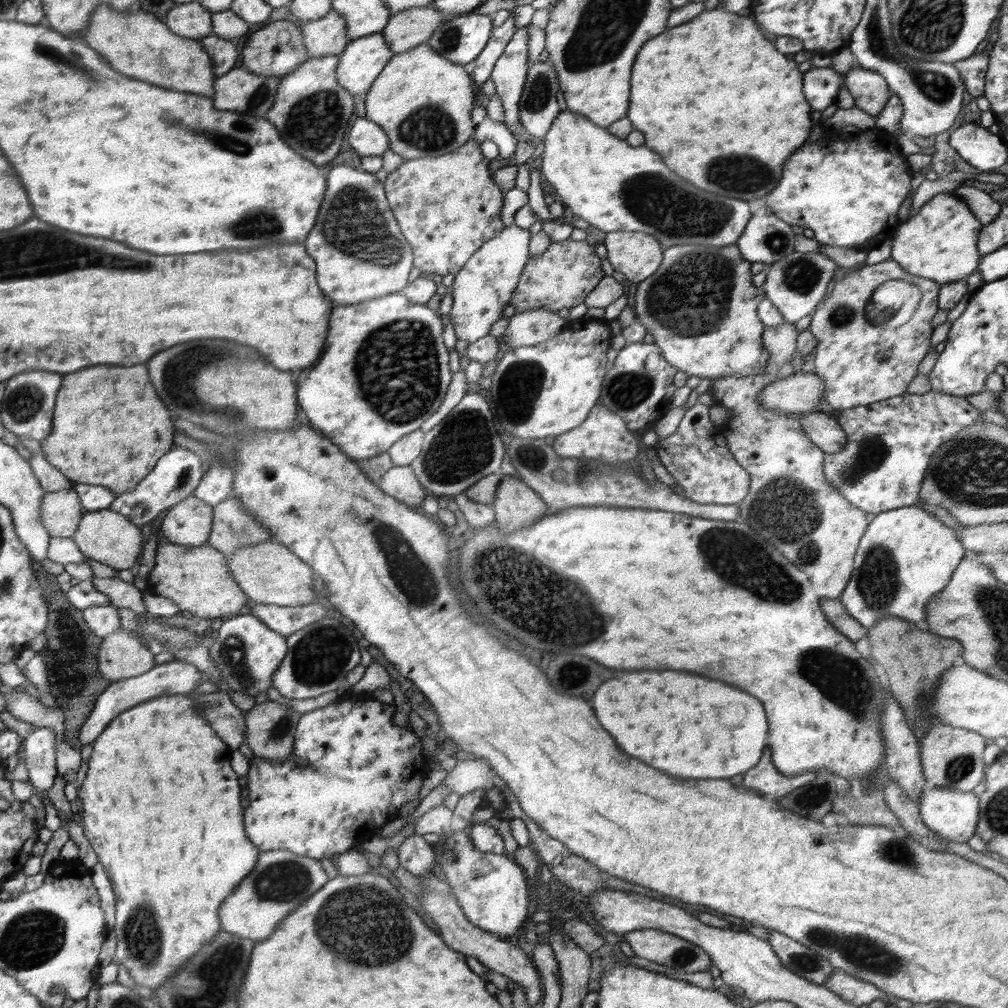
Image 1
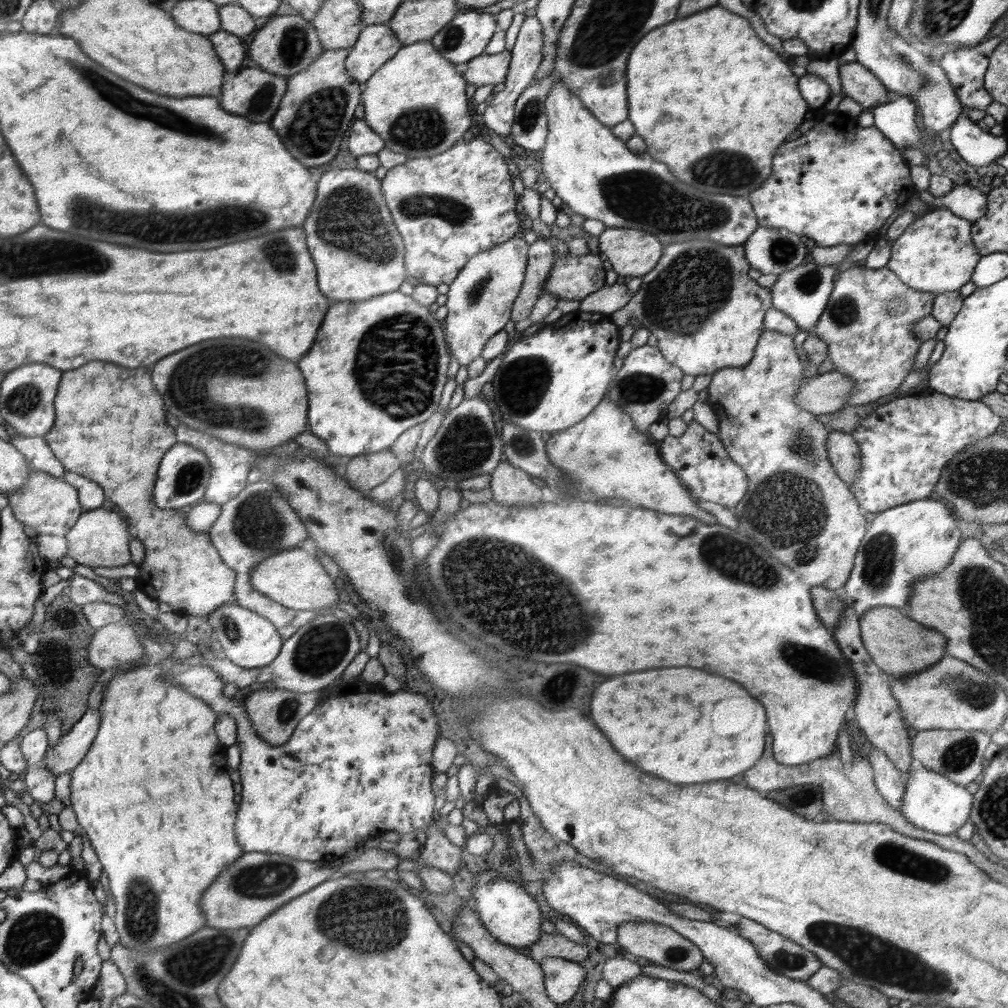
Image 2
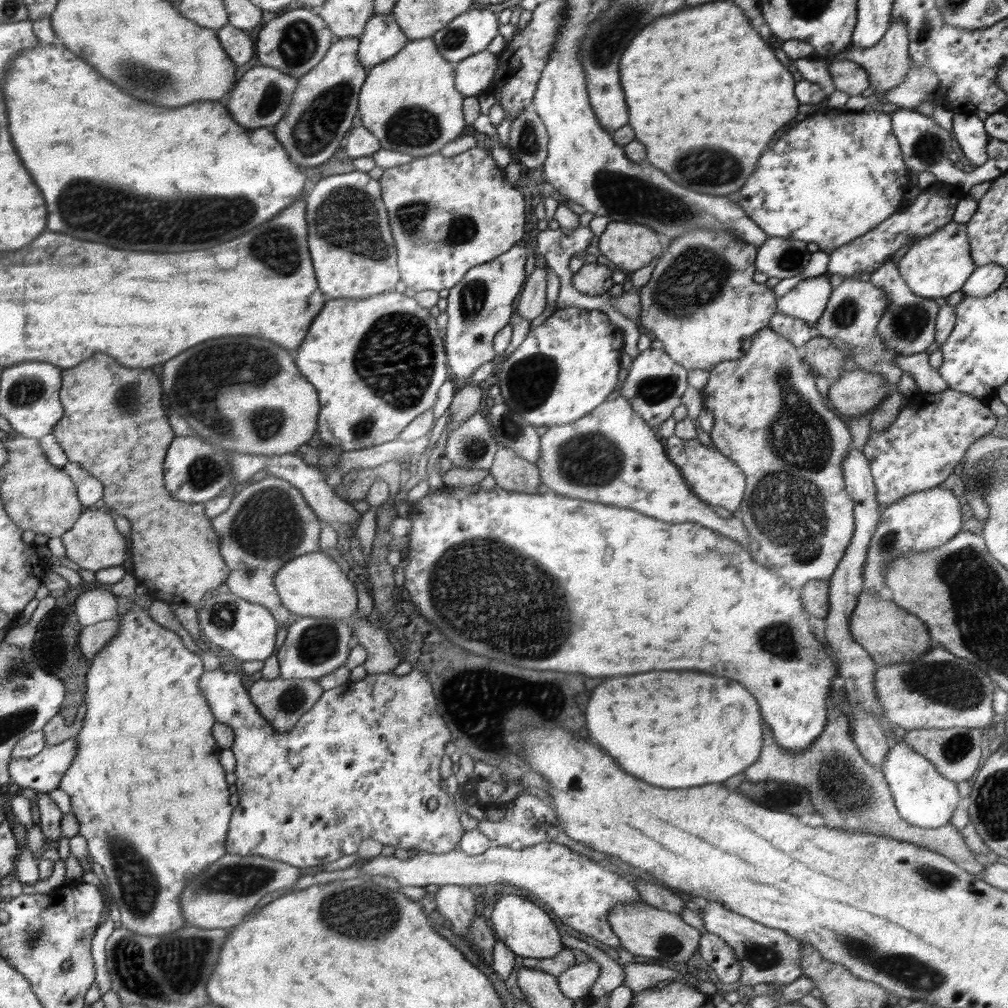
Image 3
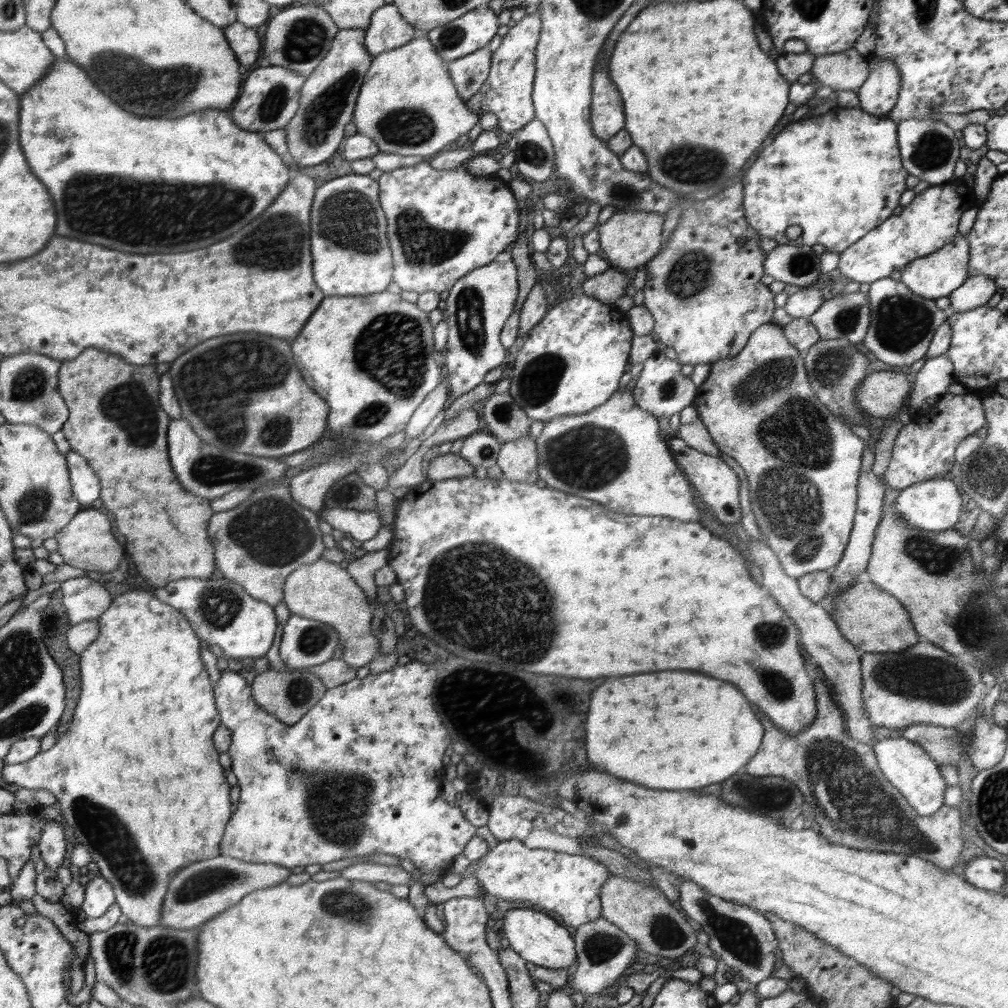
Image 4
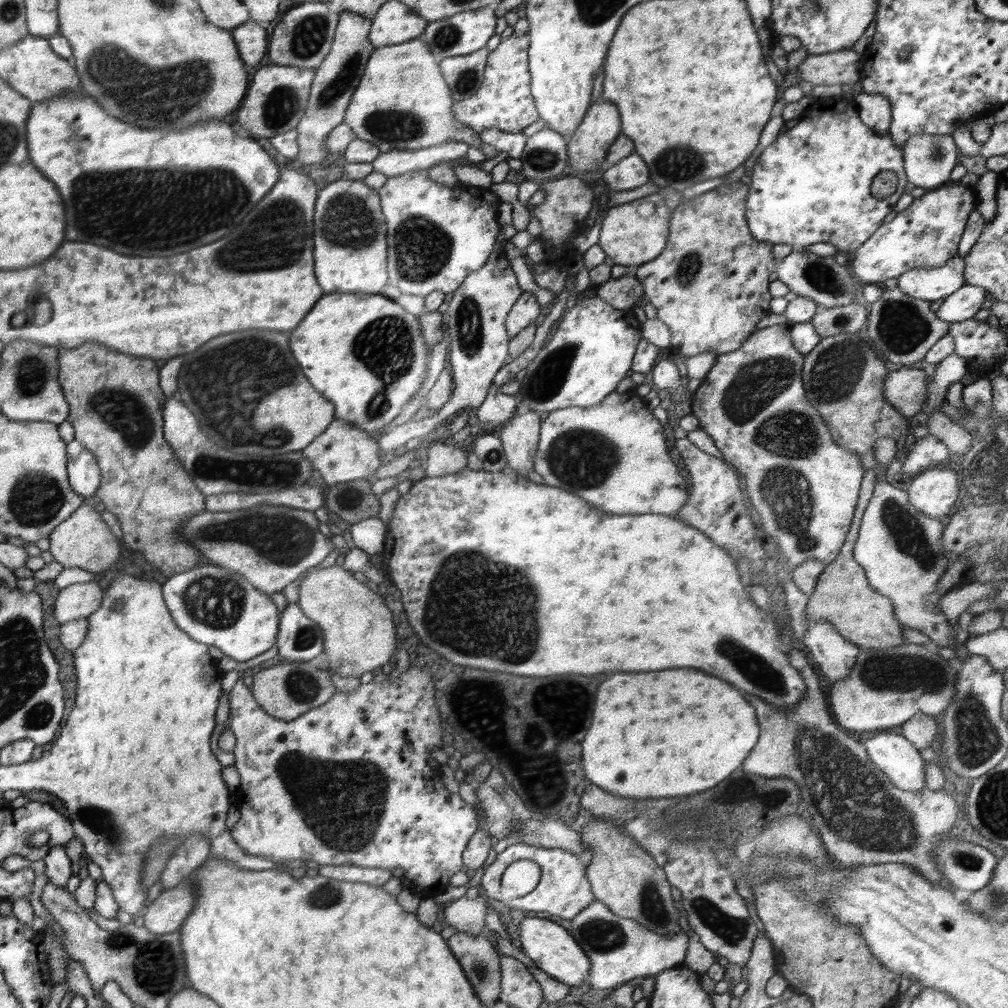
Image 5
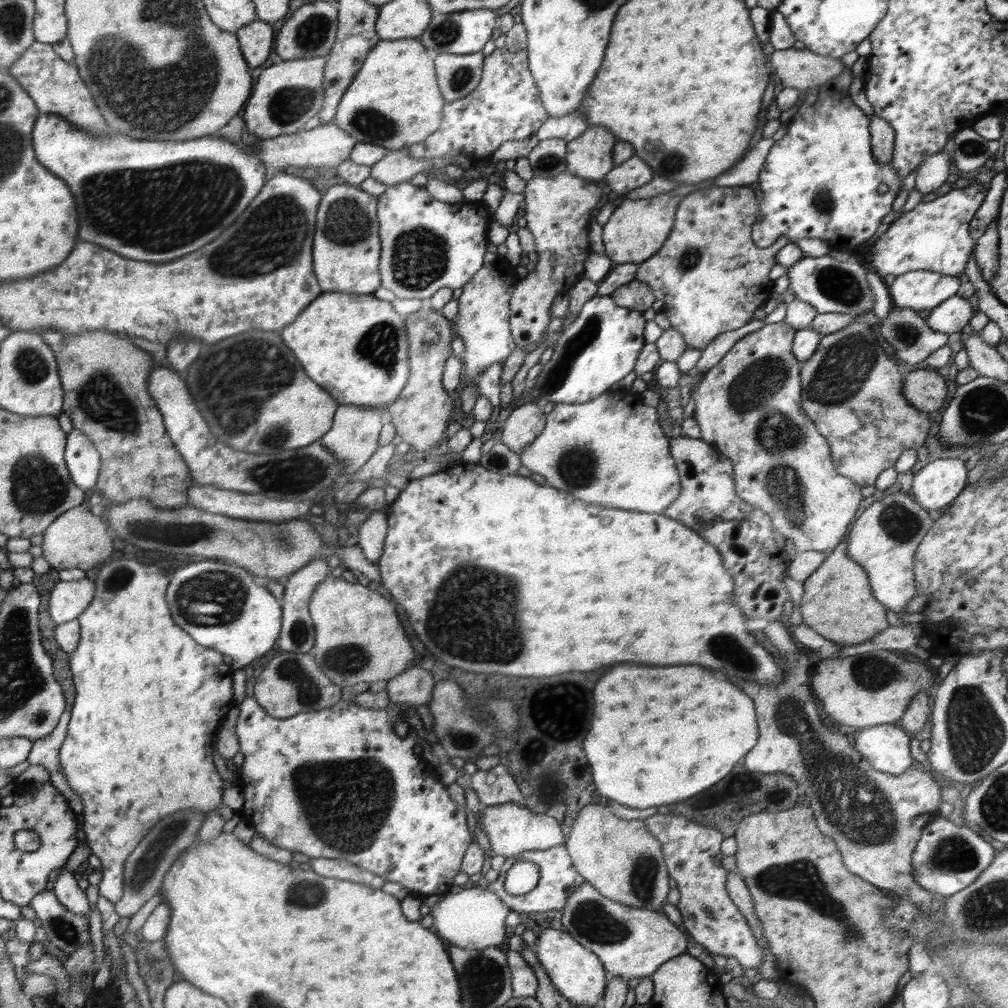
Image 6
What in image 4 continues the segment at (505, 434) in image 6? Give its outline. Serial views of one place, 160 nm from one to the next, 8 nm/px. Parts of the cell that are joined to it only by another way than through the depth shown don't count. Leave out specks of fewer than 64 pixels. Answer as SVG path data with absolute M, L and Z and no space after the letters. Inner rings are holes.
M522 435L502 443L497 465L502 469L502 477L508 481L535 483L539 479L535 440L530 435Z

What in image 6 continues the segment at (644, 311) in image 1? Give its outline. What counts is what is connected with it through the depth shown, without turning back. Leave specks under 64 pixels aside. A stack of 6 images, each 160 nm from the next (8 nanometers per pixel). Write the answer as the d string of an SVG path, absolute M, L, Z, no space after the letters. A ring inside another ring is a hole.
M747 185L728 187L712 186L712 188L705 186L703 189L692 191L679 202L675 212L672 230L664 242L664 245L660 247L657 254L654 254L653 257L648 258L648 260L639 264L636 279L650 286L655 298L658 299L658 302L662 302L662 312L665 313L666 318L670 320L671 328L677 330L678 334L682 335L688 349L704 350L711 340L714 340L723 332L736 329L748 330L751 328L754 312L756 312L758 308L762 308L762 306L765 305L765 302L773 294L773 281L770 280L769 274L773 266L776 266L776 255L778 255L781 248L784 248L786 244L789 244L790 239L787 236L780 236L780 238L778 238L774 244L770 245L770 247L756 247L756 244L752 242L751 237L751 230L753 229L756 219L759 217L759 201L756 197L754 191L747 187Z

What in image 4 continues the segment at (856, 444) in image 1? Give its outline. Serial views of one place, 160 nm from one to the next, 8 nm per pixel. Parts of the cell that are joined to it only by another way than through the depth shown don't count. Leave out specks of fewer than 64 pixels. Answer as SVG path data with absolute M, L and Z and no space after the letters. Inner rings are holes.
M972 391L964 394L946 393L933 406L934 420L918 417L918 424L906 424L899 430L882 480L894 490L904 490L917 482L943 477L955 462L955 450L961 440L976 433L986 424L983 402Z

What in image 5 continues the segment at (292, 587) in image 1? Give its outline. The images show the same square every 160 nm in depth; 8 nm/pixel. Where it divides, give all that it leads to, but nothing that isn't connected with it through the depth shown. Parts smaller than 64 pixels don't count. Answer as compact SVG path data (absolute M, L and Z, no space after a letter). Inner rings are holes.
M333 565L308 573L300 583L300 596L296 603L324 631L325 653L323 656L328 662L327 670L331 673L337 672L340 676L355 676L360 679L364 672L373 672L374 668L388 664L388 660L396 652L396 630L392 622L392 612L382 602L378 592L372 592L368 584L355 579L353 573L348 574L342 566Z

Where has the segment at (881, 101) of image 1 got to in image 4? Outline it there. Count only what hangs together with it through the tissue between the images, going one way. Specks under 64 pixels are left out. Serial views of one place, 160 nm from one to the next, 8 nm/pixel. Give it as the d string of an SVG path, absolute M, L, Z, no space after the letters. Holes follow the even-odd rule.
M850 48L841 53L815 57L809 72L819 85L838 90L856 91L869 77L867 57Z

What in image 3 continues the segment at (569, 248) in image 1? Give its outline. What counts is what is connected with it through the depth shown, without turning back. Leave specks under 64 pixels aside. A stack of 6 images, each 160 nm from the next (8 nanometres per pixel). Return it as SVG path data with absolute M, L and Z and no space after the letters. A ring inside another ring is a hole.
M584 263L576 274L572 274L572 285L582 294L595 297L609 293L615 283L612 271L606 265Z

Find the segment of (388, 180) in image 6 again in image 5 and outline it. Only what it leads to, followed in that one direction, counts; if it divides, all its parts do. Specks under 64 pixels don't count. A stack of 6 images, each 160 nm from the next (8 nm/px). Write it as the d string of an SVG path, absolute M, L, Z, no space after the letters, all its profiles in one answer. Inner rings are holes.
M448 141L441 145L429 146L415 151L391 150L380 153L371 163L374 172L380 172L387 177L404 172L430 169L436 164L462 158L469 144L464 141Z

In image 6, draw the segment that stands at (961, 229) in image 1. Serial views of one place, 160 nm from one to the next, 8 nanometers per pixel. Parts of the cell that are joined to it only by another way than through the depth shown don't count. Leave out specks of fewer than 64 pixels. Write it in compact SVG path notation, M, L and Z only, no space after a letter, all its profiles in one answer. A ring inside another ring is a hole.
M914 270L896 277L888 288L892 304L896 307L906 307L926 314L947 298L956 295L960 285L958 277L930 270Z

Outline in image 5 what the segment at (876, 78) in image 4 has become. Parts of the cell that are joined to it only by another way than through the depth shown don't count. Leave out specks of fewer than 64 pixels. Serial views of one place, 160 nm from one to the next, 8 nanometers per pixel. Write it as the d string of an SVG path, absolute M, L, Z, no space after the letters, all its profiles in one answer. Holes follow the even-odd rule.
M861 92L854 98L860 120L879 134L889 134L891 123L890 101L881 94Z

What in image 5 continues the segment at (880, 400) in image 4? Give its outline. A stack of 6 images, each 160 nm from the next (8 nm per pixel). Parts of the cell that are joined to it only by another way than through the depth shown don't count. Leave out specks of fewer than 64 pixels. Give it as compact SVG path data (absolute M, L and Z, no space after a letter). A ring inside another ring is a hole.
M897 367L882 383L883 397L902 416L914 416L920 414L927 399L926 383L928 378L922 369Z

